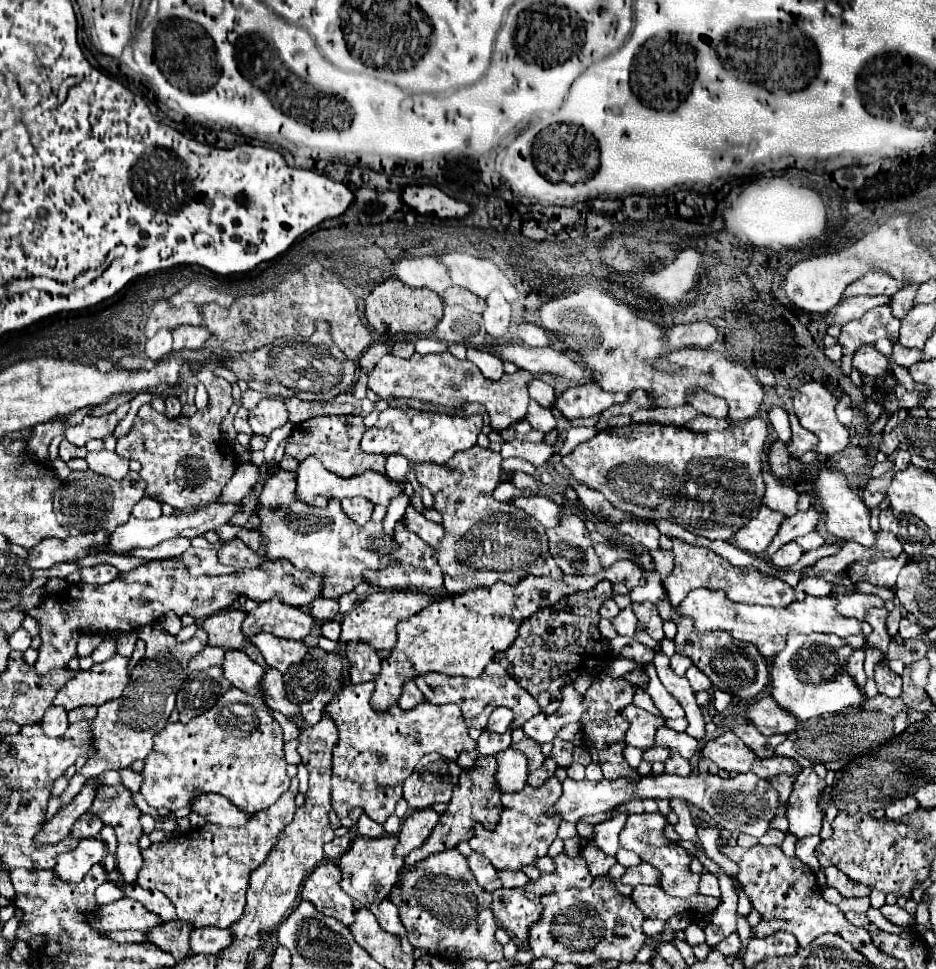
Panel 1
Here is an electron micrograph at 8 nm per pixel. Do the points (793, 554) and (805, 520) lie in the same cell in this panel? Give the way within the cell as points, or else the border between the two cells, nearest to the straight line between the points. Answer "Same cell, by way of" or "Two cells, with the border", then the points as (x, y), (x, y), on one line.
Two cells, with the border (768, 557), (772, 556), (776, 551), (778, 551), (778, 549), (780, 549), (780, 547), (783, 547), (786, 543), (795, 542)

